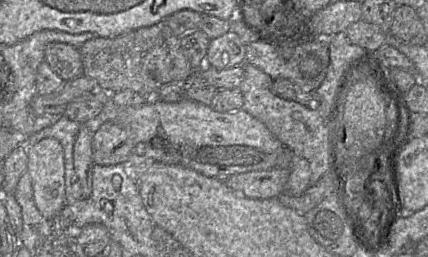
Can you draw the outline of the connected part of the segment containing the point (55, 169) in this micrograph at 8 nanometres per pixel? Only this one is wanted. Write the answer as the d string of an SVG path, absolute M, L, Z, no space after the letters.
M48 137L29 145L27 154L35 204L47 220L52 219L66 205L63 147Z

